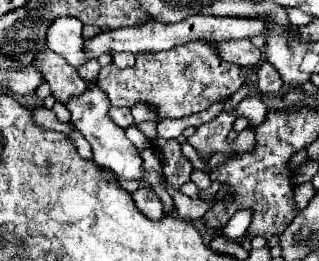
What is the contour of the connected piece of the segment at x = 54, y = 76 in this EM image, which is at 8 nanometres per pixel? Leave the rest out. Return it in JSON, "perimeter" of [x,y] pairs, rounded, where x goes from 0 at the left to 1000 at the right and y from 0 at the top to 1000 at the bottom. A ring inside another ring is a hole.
{"perimeter":[[[144,180],[113,203],[100,249],[113,272],[132,280],[138,310],[157,318],[163,364],[188,395],[201,395],[207,372],[263,356],[263,341],[270,341],[270,318],[251,303],[238,264],[226,249],[213,249],[213,234],[201,218],[182,218],[176,203],[163,203]]]}

